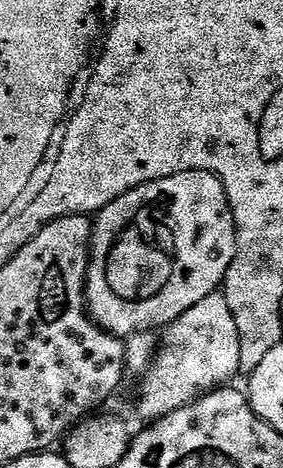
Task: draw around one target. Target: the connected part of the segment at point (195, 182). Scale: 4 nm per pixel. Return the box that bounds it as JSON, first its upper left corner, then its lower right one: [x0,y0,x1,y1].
[84,171,236,339]

